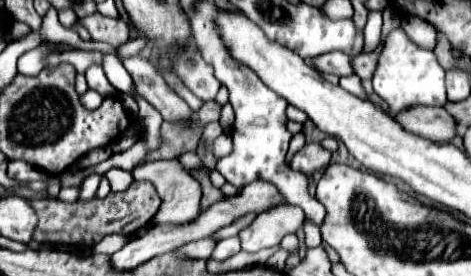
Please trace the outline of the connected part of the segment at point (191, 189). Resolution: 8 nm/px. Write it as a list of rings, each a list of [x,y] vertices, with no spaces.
[[[155,160],[141,164],[133,170],[135,180],[149,180],[155,184],[161,196],[161,208],[153,218],[153,224],[189,224],[199,216],[199,200],[201,200],[201,186],[199,182],[177,162],[177,160]]]

